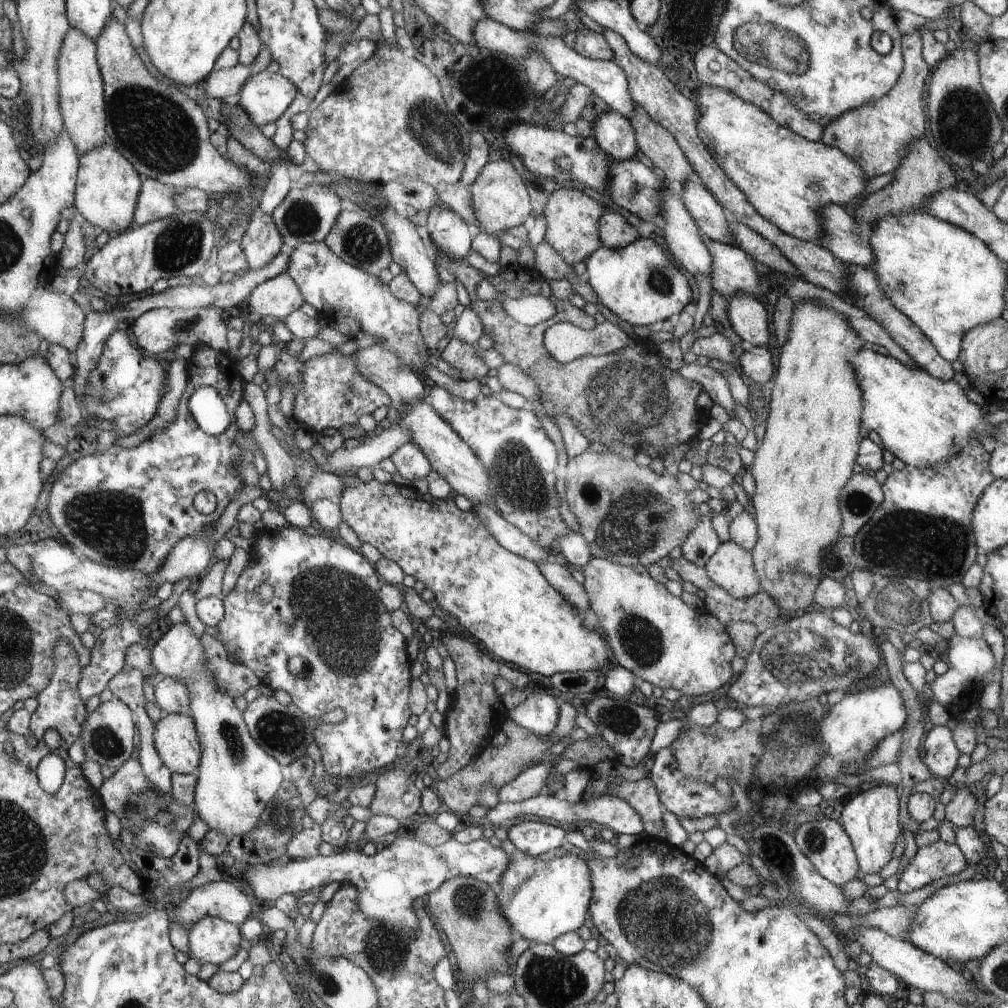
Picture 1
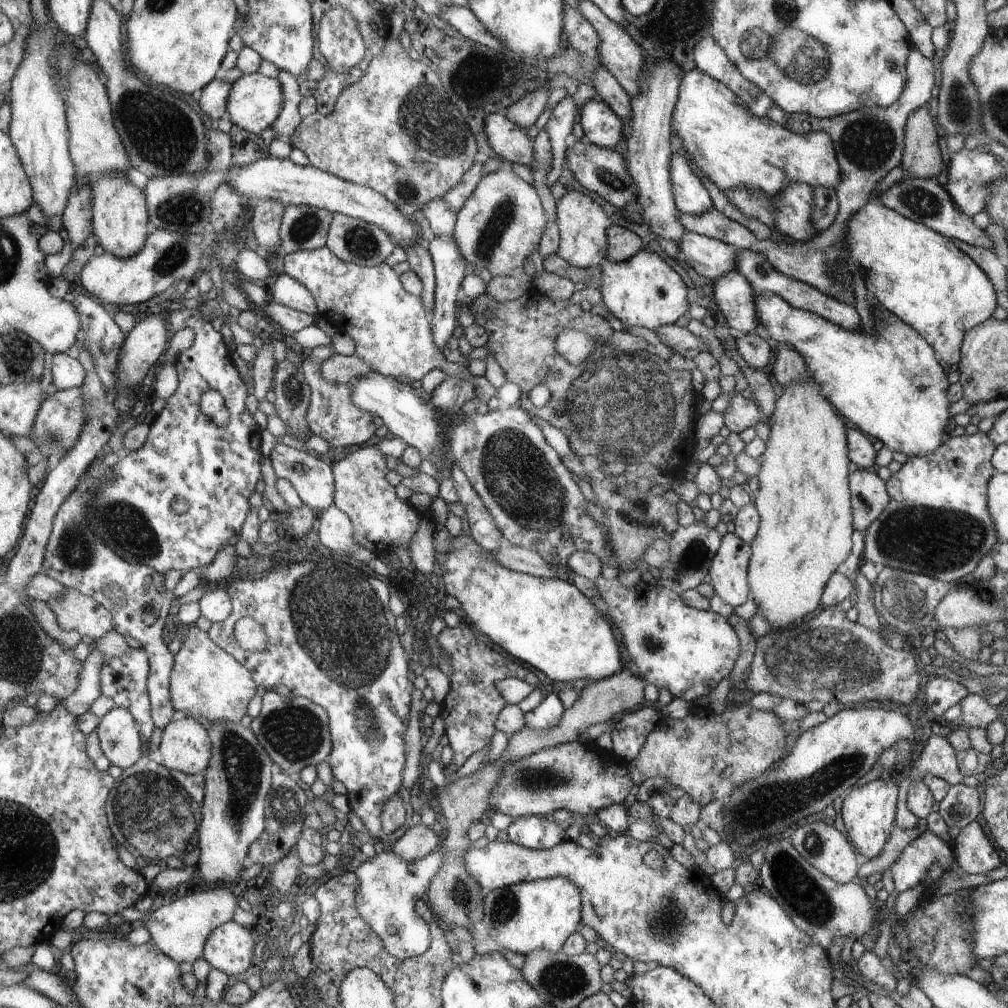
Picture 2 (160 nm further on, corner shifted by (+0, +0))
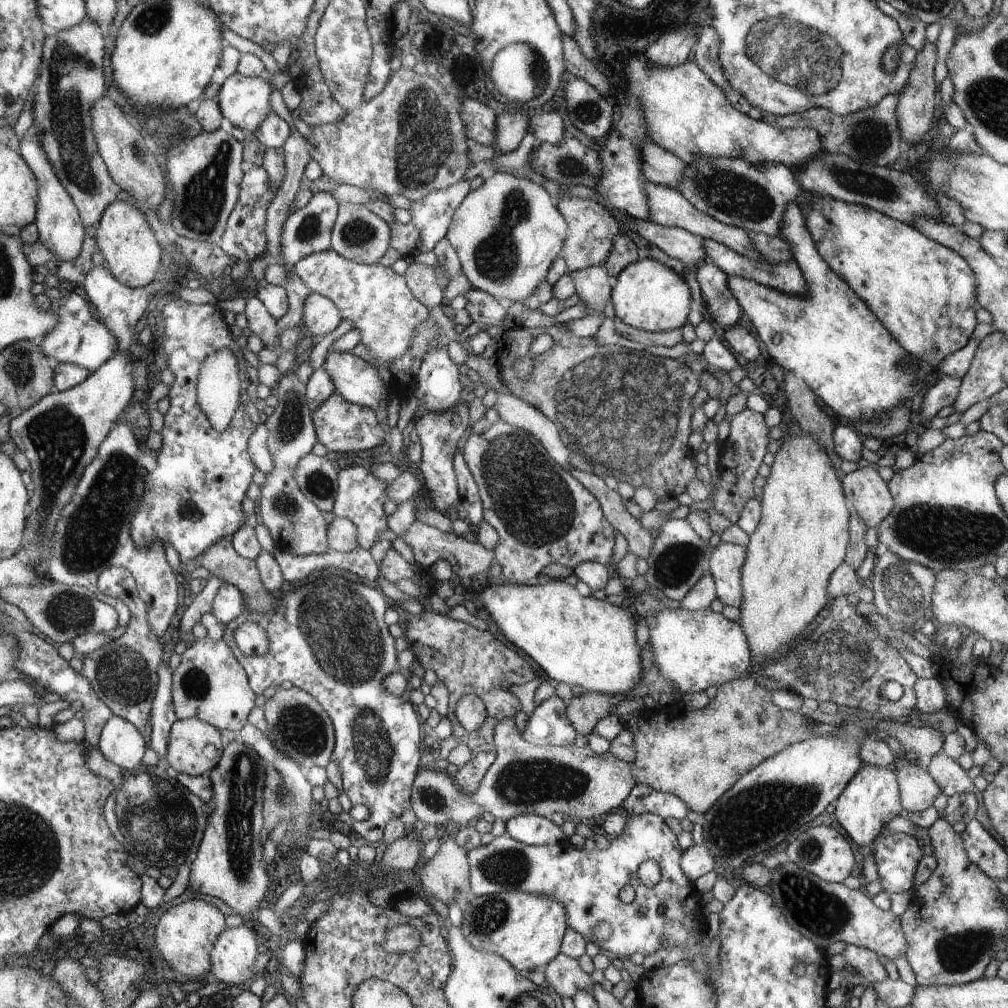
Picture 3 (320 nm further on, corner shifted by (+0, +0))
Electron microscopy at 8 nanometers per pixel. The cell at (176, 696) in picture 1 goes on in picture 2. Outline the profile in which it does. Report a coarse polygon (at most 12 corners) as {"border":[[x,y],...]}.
{"border":[[205,631],[174,656],[178,715],[240,723],[257,684]]}

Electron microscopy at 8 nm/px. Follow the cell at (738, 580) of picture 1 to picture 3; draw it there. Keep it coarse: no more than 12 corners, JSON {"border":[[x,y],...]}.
{"border":[[721,542],[709,572],[724,605],[743,604],[747,547]]}

